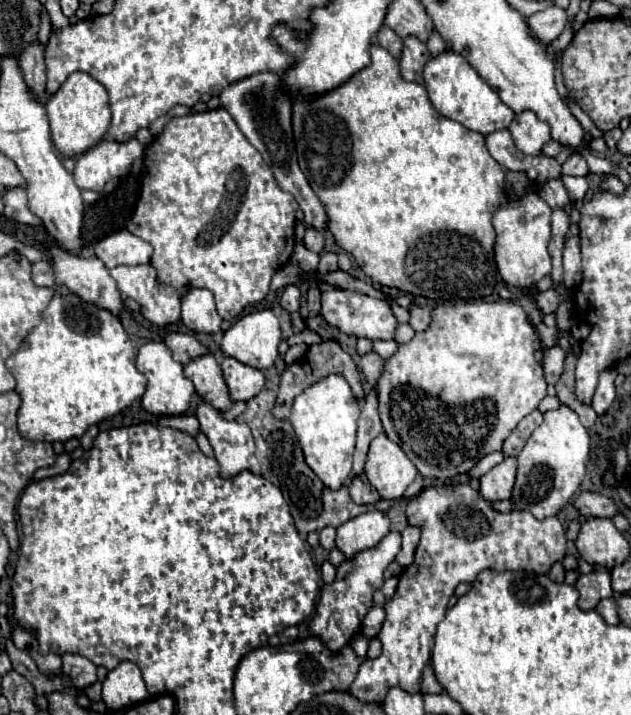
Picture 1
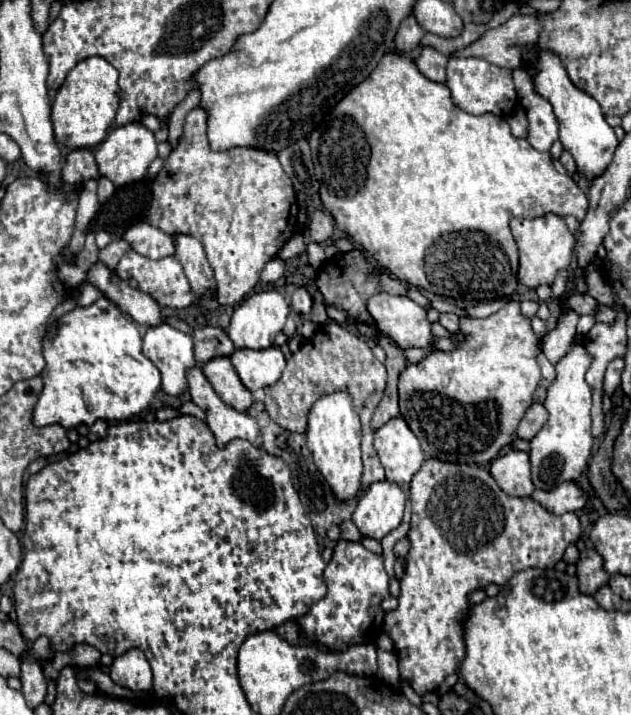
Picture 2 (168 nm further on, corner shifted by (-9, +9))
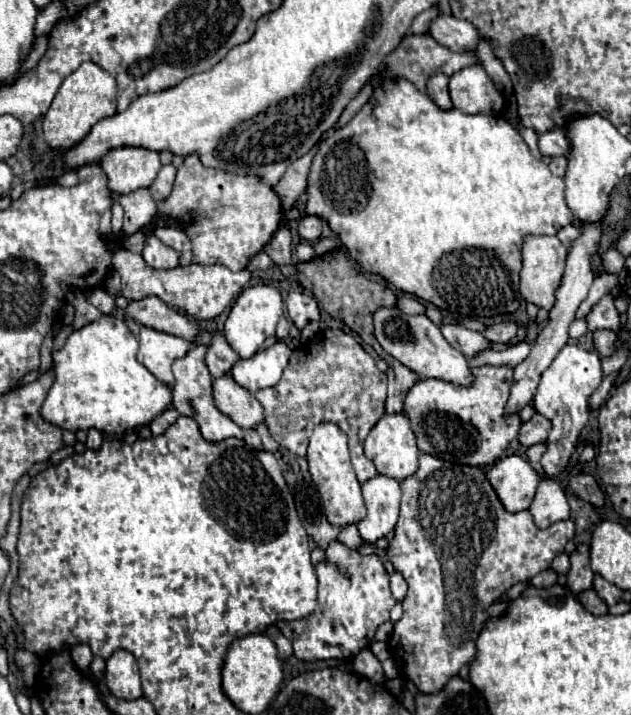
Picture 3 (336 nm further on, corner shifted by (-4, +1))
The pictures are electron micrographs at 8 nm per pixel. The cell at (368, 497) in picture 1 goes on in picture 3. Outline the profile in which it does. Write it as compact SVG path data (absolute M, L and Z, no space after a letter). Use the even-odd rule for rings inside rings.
M327 328L327 330L319 332L313 340L301 344L295 350L295 354L291 356L291 360L283 372L283 378L275 386L259 390L255 394L255 398L265 408L265 424L269 428L271 436L277 440L277 444L281 444L283 448L287 448L289 452L293 452L297 456L305 456L309 436L313 434L313 428L319 422L337 424L343 432L347 432L351 464L355 468L357 480L363 484L365 480L369 480L377 474L373 462L369 458L365 458L365 454L363 454L363 442L365 442L369 430L373 428L373 424L377 424L377 420L385 412L385 394L387 394L387 376L375 366L375 360L363 350L363 346L351 334L347 334L343 330Z

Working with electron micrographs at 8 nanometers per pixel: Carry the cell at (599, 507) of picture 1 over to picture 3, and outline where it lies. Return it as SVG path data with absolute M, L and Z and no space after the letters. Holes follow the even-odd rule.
M551 478L541 480L537 494L533 498L533 504L529 506L529 512L531 512L537 528L549 528L551 524L555 524L559 520L567 520L569 504L567 504L561 484Z

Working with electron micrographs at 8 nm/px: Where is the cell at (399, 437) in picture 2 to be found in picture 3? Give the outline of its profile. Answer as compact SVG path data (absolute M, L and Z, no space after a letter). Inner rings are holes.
M383 414L379 418L379 422L371 428L363 446L365 446L365 456L375 464L379 474L393 476L395 480L405 480L413 472L417 472L419 450L415 444L415 434L411 430L411 422L405 414Z

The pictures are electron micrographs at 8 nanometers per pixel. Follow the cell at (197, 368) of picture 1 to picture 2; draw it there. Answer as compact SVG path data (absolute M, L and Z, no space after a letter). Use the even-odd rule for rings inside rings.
M218 356L202 364L204 376L210 380L212 388L238 412L246 412L252 404L252 392L240 382L238 374L234 372L234 366L230 364L230 358Z

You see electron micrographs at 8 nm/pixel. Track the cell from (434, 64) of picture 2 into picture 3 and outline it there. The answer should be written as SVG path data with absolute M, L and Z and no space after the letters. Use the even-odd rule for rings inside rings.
M435 74L427 82L427 94L441 110L451 110L453 108L447 84L449 84L449 78L445 74Z

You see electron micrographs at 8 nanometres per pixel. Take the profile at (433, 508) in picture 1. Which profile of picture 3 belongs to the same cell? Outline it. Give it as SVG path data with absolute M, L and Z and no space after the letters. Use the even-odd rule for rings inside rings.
M425 452L419 454L417 472L405 478L401 488L401 514L395 524L395 538L387 548L387 556L395 570L407 580L409 590L403 600L403 618L393 628L389 648L393 658L399 662L401 672L415 682L419 692L433 694L439 692L451 676L459 674L461 666L475 658L475 640L489 620L487 608L513 584L529 582L535 574L547 570L553 558L559 556L565 544L573 538L575 524L571 520L561 520L539 530L527 510L509 514L503 508L481 468L451 464Z

